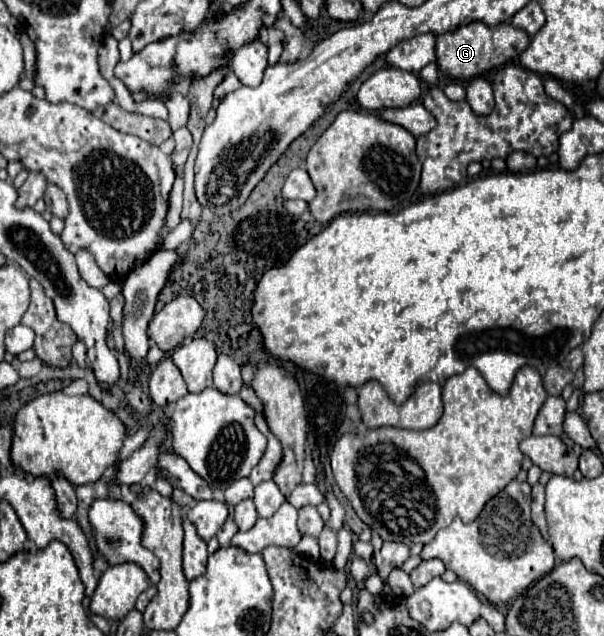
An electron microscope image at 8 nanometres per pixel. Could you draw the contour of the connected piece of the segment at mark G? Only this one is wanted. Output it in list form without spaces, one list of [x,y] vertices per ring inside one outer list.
[[[472,22],[472,24],[460,26],[454,32],[440,34],[436,38],[436,64],[442,74],[462,82],[462,80],[482,76],[484,72],[504,66],[506,62],[512,62],[522,54],[522,50],[528,48],[528,44],[530,44],[530,36],[508,22],[502,22],[494,28],[488,28],[482,22]]]

